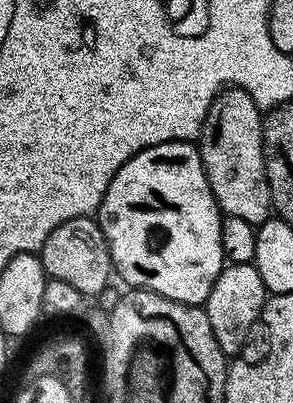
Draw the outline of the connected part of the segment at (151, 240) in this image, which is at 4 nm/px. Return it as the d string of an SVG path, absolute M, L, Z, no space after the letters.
M176 141L146 147L137 153L109 181L97 212L99 228L105 233L114 270L135 289L156 291L178 303L206 304L209 293L223 272L225 260L221 249L223 215L210 191L198 146L191 141Z

